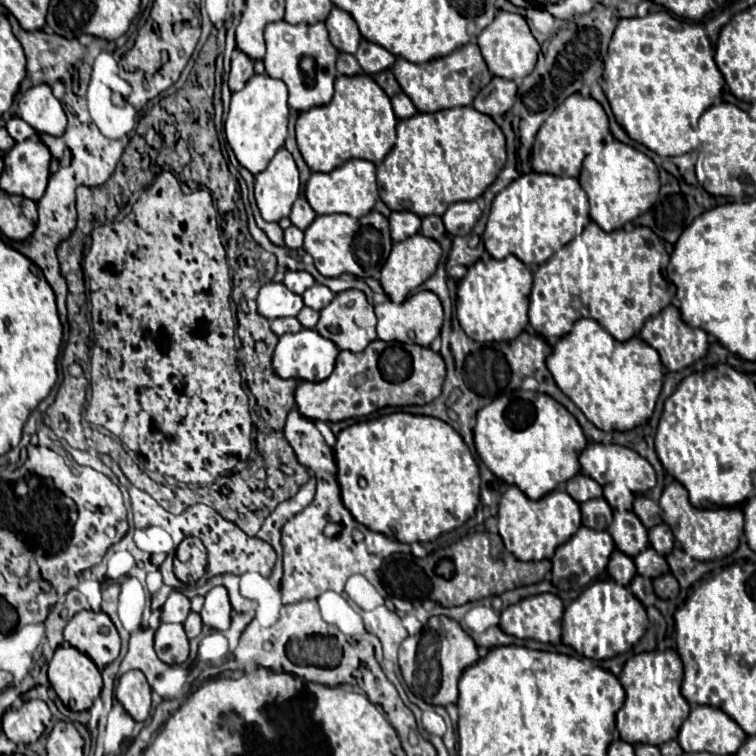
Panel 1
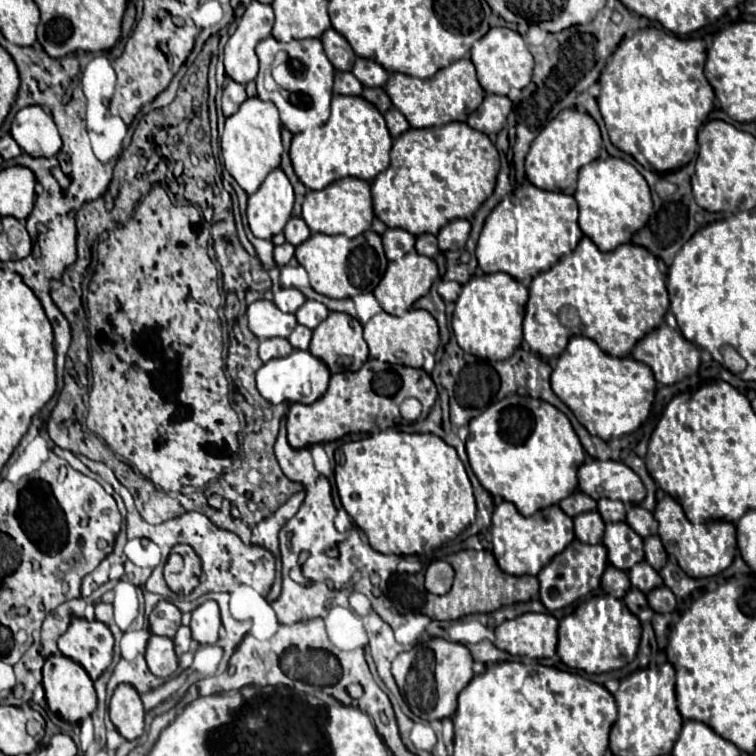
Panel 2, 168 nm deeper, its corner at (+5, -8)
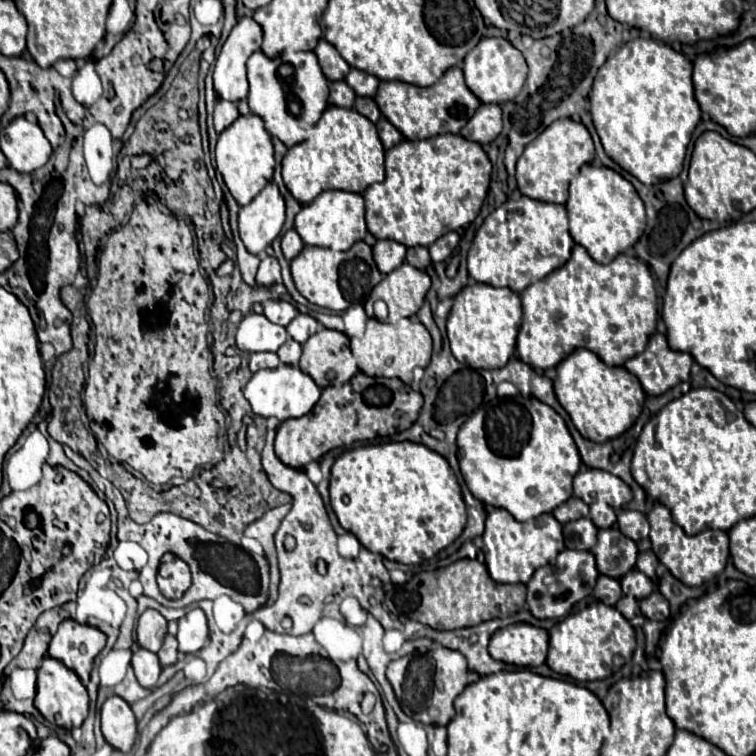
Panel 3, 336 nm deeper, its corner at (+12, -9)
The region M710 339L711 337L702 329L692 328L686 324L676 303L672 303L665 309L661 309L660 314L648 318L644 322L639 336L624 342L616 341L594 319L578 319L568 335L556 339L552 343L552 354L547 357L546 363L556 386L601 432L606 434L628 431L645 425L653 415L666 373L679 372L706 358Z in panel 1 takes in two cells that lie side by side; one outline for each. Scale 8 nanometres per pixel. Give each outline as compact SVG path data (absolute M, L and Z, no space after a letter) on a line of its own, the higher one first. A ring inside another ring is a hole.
M672 303L661 309L660 314L650 317L644 322L639 334L640 340L647 345L651 345L659 353L663 367L668 372L679 372L688 366L706 358L709 352L709 342L711 337L702 329L692 328L683 321L683 317L676 303Z
M578 319L572 331L552 343L552 354L547 357L547 366L556 382L556 386L570 398L574 405L584 413L604 434L616 431L628 431L645 425L655 411L657 399L663 387L666 370L662 365L659 353L640 340L639 336L628 341L616 341L606 329L594 319Z

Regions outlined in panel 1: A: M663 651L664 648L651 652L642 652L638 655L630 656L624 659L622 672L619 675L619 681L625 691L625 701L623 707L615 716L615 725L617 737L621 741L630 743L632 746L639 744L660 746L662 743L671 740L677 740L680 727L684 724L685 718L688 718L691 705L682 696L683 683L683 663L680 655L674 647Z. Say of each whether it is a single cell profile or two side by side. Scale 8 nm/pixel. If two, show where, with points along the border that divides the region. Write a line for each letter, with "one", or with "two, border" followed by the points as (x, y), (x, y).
A: one

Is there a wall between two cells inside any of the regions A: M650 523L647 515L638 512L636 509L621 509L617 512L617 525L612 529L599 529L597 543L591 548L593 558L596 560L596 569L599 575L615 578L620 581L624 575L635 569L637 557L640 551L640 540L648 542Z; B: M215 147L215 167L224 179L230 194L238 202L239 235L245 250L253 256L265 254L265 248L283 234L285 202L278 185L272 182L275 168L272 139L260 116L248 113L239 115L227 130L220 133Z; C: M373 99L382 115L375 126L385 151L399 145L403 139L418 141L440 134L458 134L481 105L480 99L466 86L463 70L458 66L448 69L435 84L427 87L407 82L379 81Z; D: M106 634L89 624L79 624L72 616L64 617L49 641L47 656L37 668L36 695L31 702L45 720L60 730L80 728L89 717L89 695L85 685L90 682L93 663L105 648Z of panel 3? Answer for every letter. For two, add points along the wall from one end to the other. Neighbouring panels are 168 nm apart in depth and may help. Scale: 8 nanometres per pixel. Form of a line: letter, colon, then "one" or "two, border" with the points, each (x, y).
A: two, border (617, 525), (622, 533), (638, 545)
B: two, border (271, 182), (247, 204), (241, 206)
C: two, border (382, 116), (396, 128), (403, 138)
D: two, border (47, 655), (61, 661), (71, 669), (84, 685)

